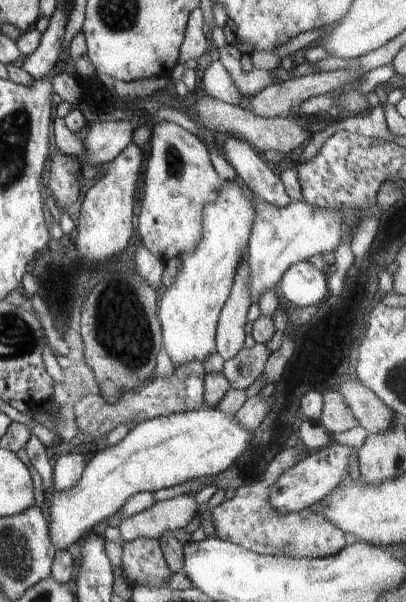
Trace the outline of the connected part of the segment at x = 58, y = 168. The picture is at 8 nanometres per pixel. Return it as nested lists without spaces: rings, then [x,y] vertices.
[[[61,153],[53,155],[49,187],[61,210],[66,211],[78,200],[80,196],[78,180],[81,171],[81,163],[75,156],[67,156]]]

